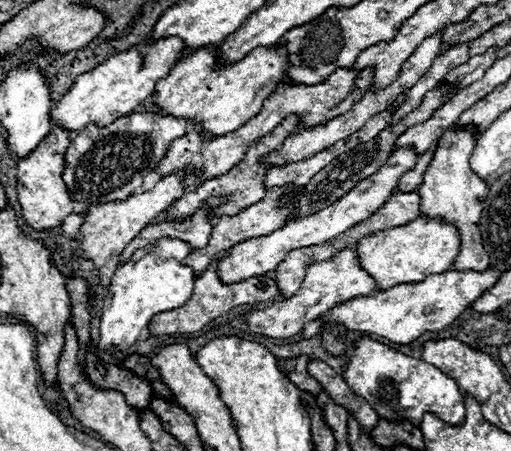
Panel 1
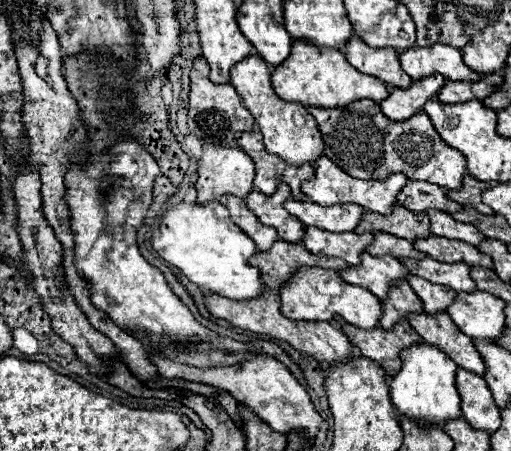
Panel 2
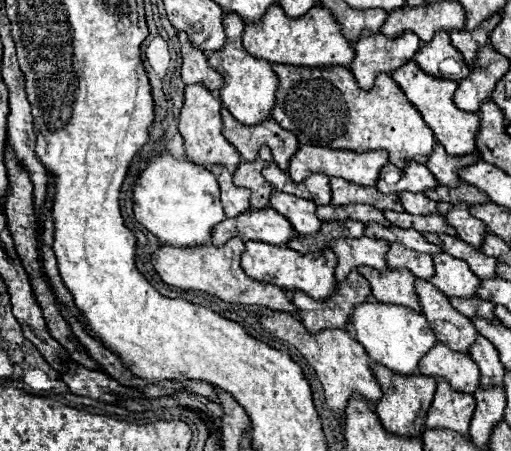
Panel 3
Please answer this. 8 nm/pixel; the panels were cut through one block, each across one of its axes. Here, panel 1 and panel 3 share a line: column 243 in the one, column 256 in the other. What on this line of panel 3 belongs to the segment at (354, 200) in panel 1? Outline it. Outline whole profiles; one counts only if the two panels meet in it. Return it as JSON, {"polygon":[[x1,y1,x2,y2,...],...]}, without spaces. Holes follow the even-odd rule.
{"polygon":[[246,242,246,252,242,254,242,268,250,278,286,288,288,292,302,290,314,300,328,300,336,292,336,266,338,258,332,250,320,250,320,254,296,254,296,250,288,250,286,246,280,248,264,242]]}

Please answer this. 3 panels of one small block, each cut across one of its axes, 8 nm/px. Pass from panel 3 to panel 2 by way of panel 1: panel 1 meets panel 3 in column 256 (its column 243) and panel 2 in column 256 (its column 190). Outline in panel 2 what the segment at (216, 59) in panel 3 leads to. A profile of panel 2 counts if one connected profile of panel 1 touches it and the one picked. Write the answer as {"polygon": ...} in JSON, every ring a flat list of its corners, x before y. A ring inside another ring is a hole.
{"polygon":[[250,54,230,70,230,84,236,88,240,94,244,106,252,112,256,118,260,132,264,136,264,148,270,154,278,154,282,160,288,164,304,164,304,162,314,162,318,156,324,152,324,142,318,132,318,126,314,118,306,112,304,106,298,102,284,102,270,84,270,68,268,64,258,56]]}

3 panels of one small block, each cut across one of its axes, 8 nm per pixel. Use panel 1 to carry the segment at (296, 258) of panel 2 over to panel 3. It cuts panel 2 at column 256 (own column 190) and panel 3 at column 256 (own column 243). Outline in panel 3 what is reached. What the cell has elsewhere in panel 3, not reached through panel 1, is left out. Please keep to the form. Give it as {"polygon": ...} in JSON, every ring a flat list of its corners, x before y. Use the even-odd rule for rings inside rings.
{"polygon":[[248,210,236,218,226,218,212,230,212,244,216,248,224,246,230,238,242,238,266,242,272,246,286,246,286,242,296,236,296,230,288,226,288,220,276,210]]}

